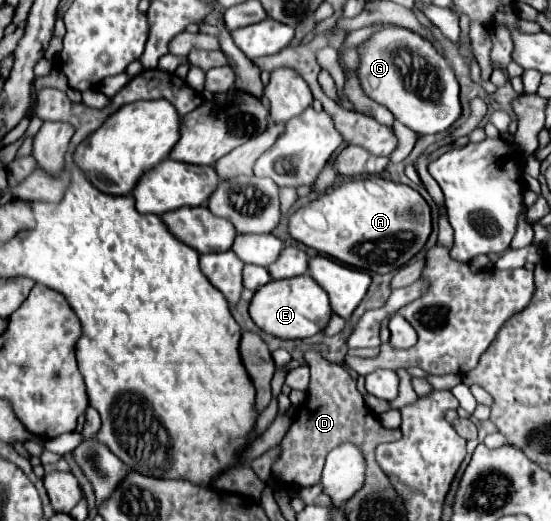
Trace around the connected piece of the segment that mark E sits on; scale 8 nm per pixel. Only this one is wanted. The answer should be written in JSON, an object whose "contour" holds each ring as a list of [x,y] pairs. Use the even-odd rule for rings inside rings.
{"contour":[[[303,274],[285,280],[271,280],[257,288],[249,304],[249,316],[263,332],[283,340],[295,340],[321,332],[331,318],[331,306],[327,292],[313,278],[309,278],[309,274]]]}

